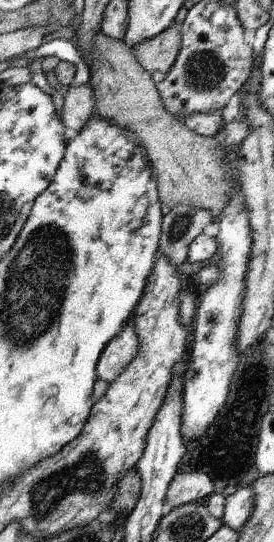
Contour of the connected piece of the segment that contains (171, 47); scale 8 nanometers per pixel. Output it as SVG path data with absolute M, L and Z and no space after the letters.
M169 26L161 34L154 36L133 47L133 54L138 63L150 74L155 72L168 73L174 66L182 48L181 28Z

